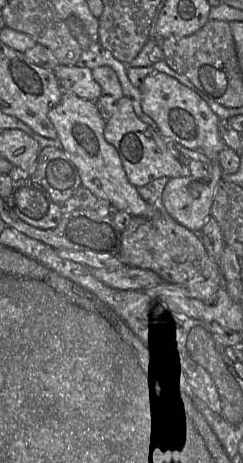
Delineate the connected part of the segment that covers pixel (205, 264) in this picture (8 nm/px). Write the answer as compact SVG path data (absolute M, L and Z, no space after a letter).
M163 209L152 218L133 217L121 234L119 256L126 267L141 268L155 272L167 284L177 285L198 300L213 302L222 288L219 265L210 257L198 233L176 222Z

